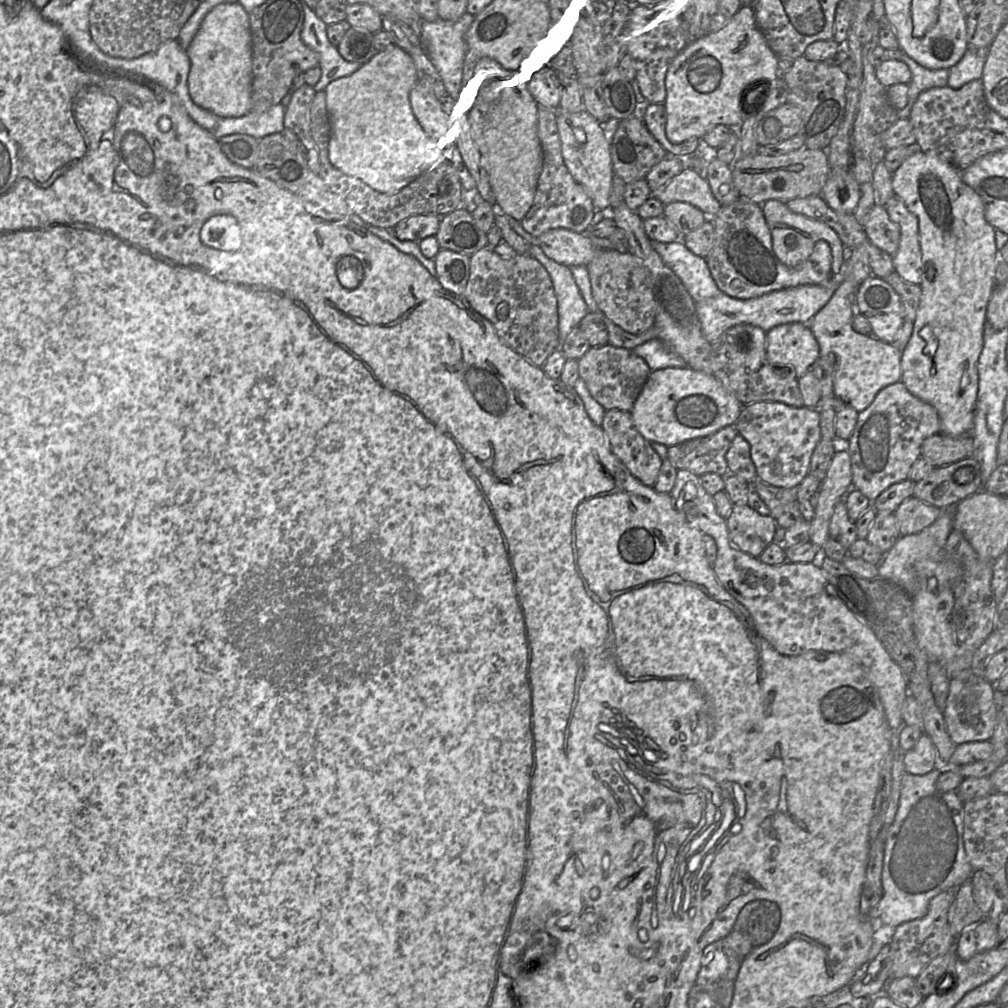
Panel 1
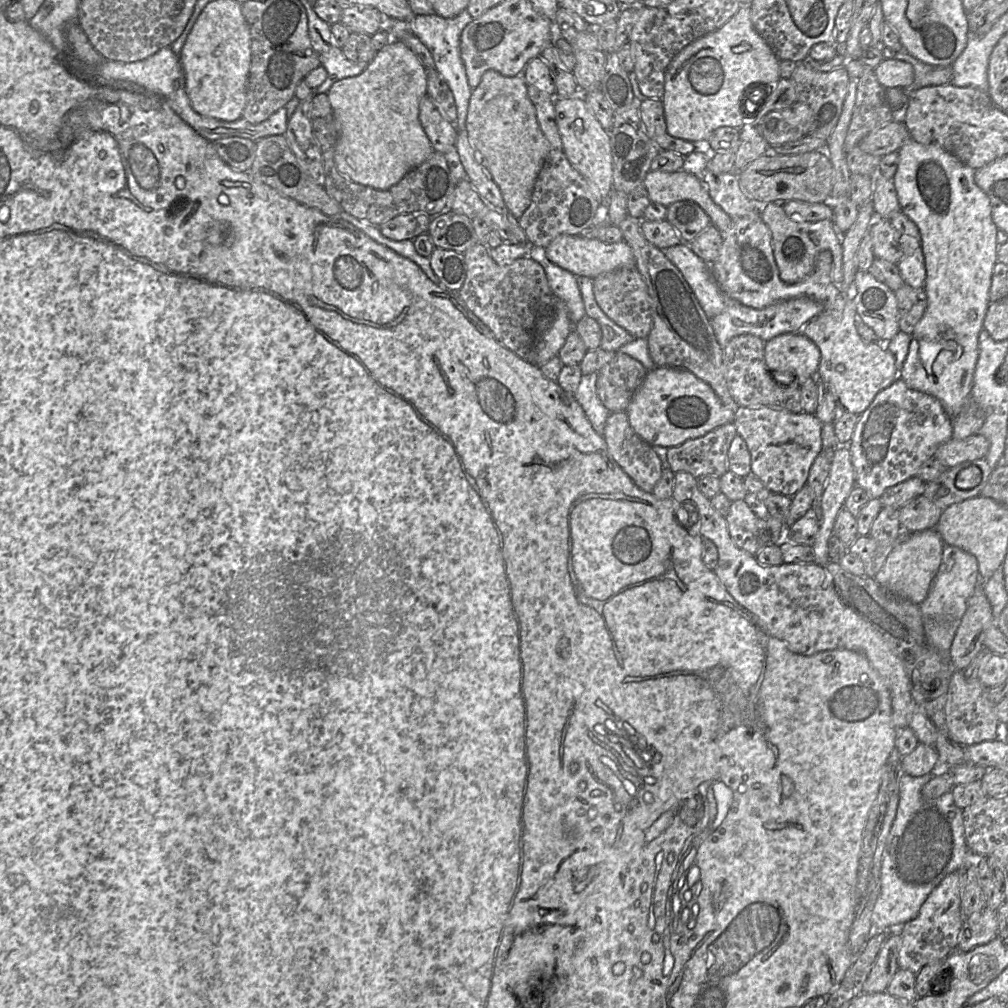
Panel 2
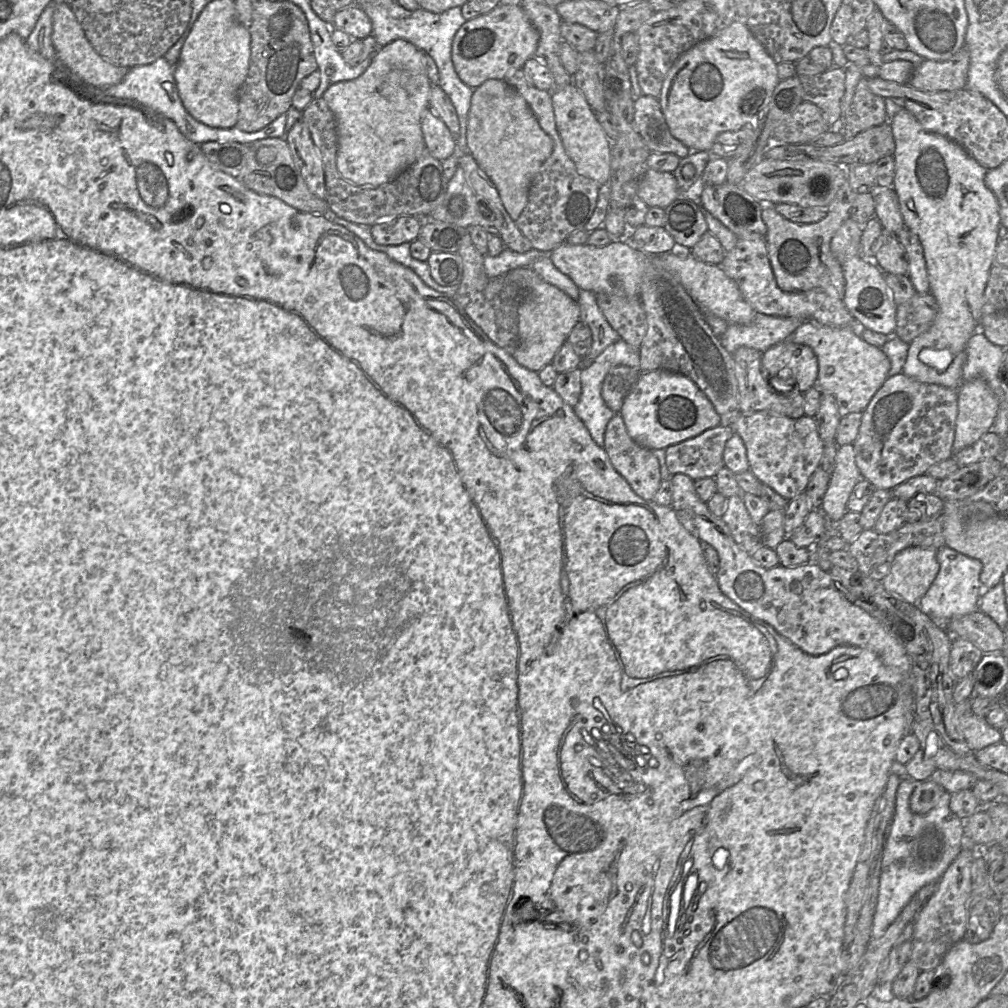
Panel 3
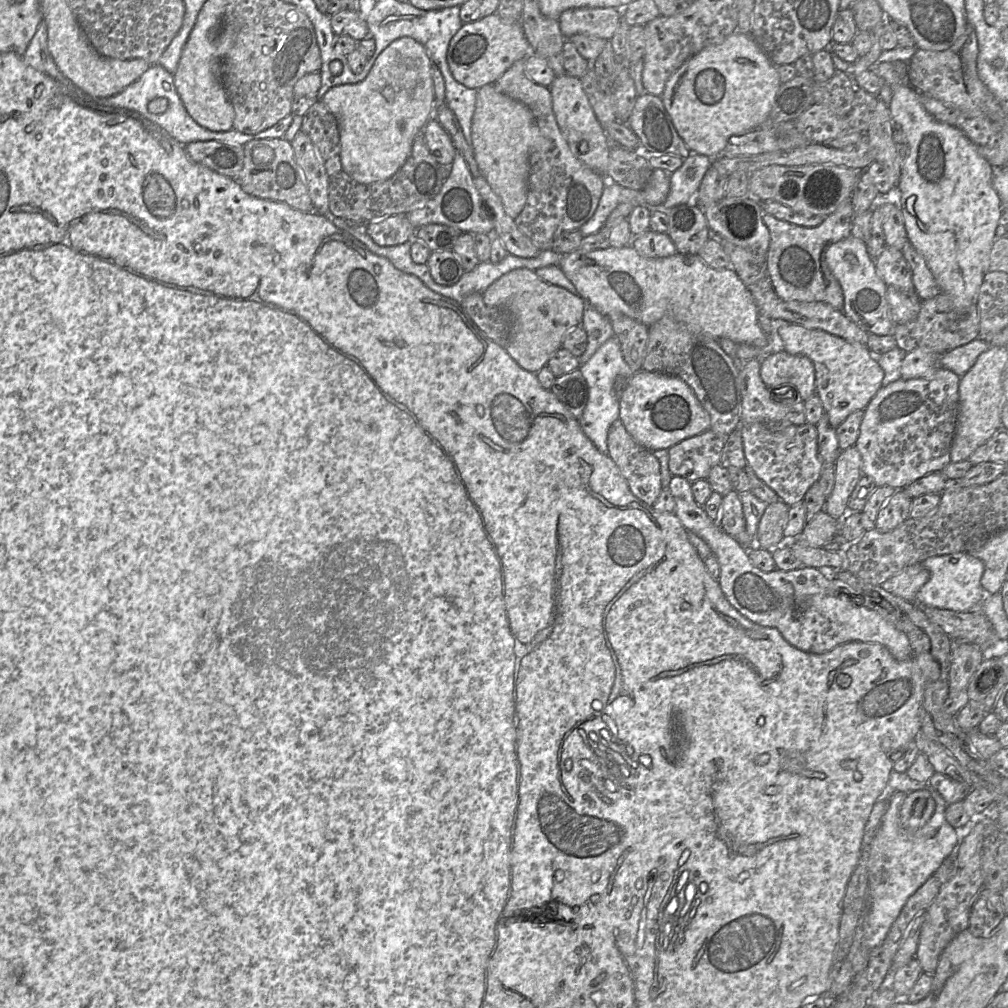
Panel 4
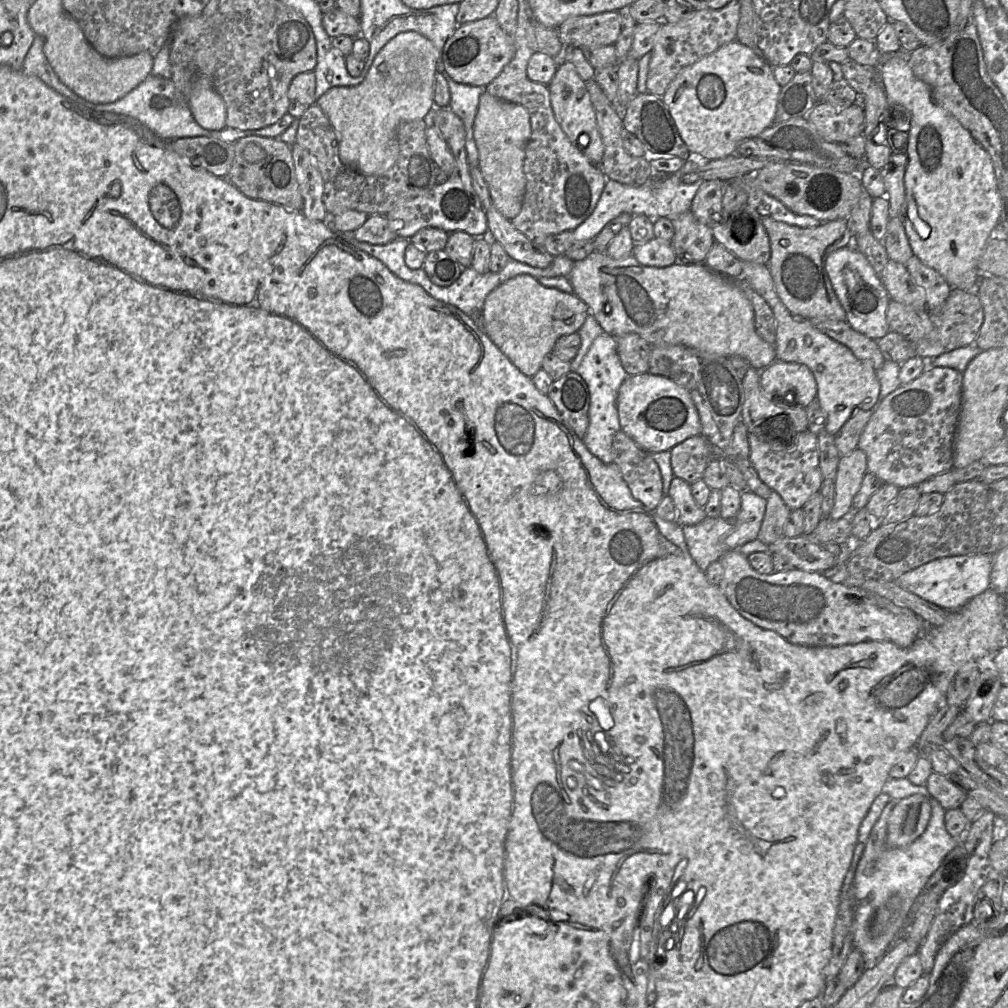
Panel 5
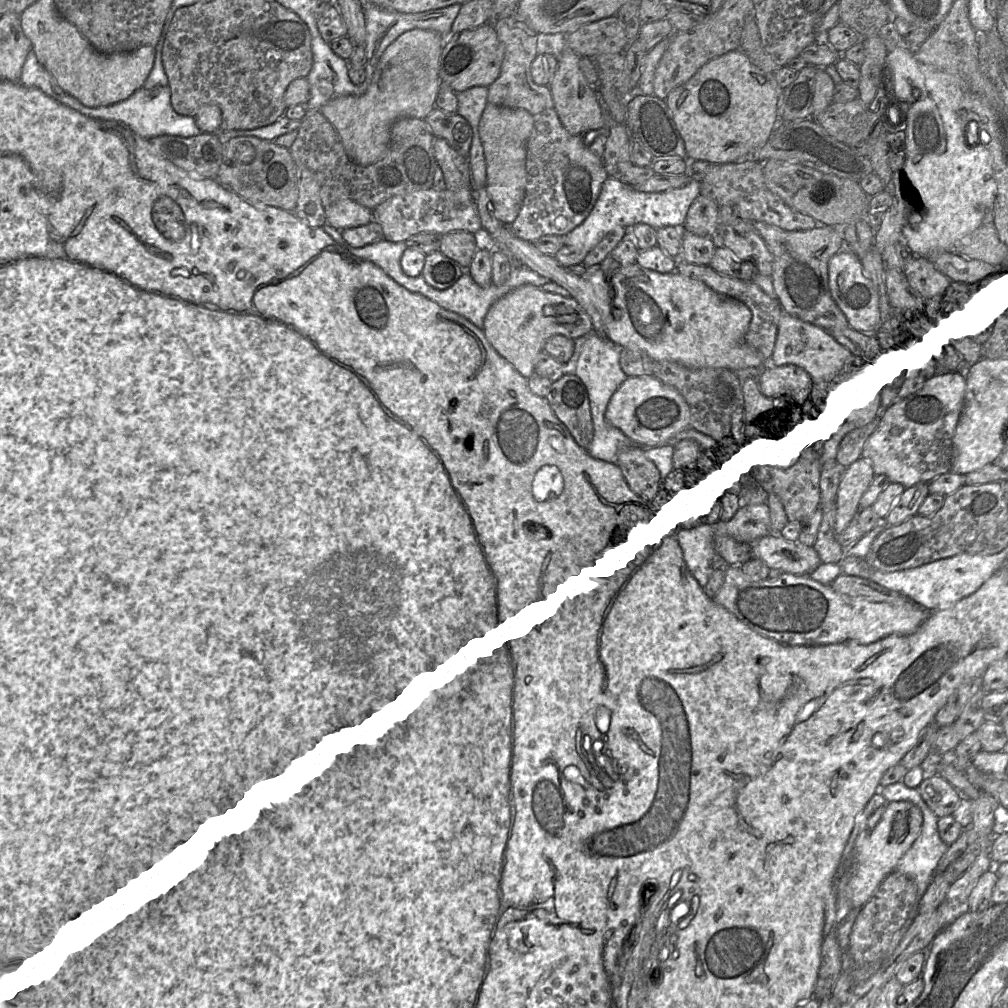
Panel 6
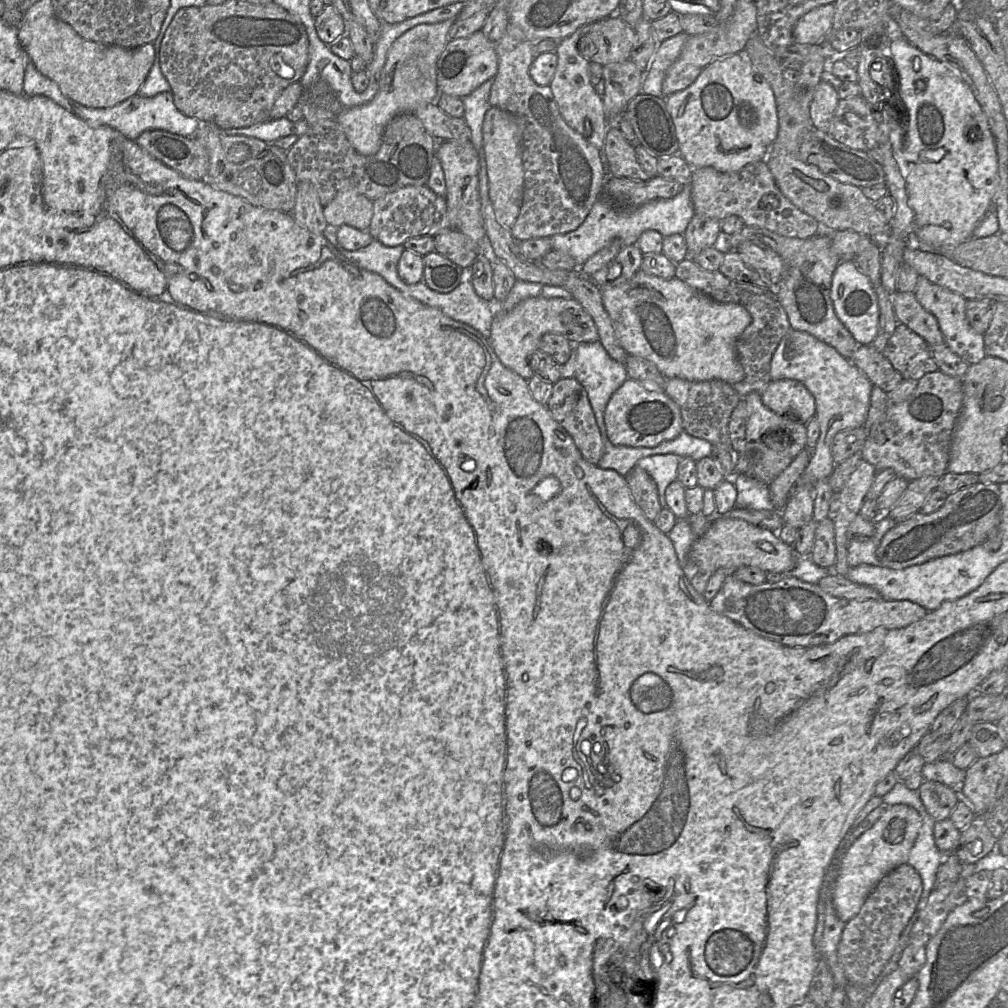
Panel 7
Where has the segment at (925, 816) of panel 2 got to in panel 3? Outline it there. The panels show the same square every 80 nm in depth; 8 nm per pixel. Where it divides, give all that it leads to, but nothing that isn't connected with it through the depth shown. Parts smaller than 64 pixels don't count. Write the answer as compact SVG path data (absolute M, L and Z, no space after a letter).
M895 759L890 773L898 775L902 781L896 792L895 814L881 863L878 899L871 930L871 936L875 939L885 934L918 890L929 883L938 882L964 846L970 845L965 839L964 820L949 808L950 793L944 791L937 804L927 813L915 814L910 809L910 796L925 781L910 779L905 765Z

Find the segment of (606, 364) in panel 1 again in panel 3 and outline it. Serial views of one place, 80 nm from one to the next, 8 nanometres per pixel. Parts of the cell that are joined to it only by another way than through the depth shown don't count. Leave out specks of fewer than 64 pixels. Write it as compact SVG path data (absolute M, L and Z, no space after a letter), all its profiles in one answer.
M618 365L606 375L602 383L601 395L605 404L614 413L619 413L626 395L641 373L640 369Z

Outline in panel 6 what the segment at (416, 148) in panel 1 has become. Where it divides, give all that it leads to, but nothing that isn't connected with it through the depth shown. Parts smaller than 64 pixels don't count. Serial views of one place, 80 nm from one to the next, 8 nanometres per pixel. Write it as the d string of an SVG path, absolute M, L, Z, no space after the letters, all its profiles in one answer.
M415 28L404 32L383 52L365 93L334 97L320 108L321 113L338 132L345 152L353 162L361 166L378 162L388 150L390 129L395 121L402 117L425 119L436 107L435 101L440 86L440 56L444 45L444 37L431 30Z

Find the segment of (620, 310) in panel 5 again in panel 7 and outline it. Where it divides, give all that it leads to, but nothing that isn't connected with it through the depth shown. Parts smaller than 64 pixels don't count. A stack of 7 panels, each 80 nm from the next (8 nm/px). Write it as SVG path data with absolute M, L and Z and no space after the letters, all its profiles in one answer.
M642 269L619 285L600 287L606 309L620 346L628 353L652 362L665 378L690 381L722 380L731 385L744 380L745 373L738 360L736 341L750 325L750 313L735 303L719 303L690 287L680 279L662 279L645 274Z

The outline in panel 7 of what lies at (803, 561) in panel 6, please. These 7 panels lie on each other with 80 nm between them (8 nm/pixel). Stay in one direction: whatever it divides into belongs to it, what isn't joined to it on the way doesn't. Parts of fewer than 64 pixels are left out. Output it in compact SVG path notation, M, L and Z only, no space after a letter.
M730 517L715 520L701 537L694 540L688 553L688 559L707 572L718 569L729 572L742 566L754 566L765 572L788 574L794 569L797 558L792 546L785 544L777 532Z

